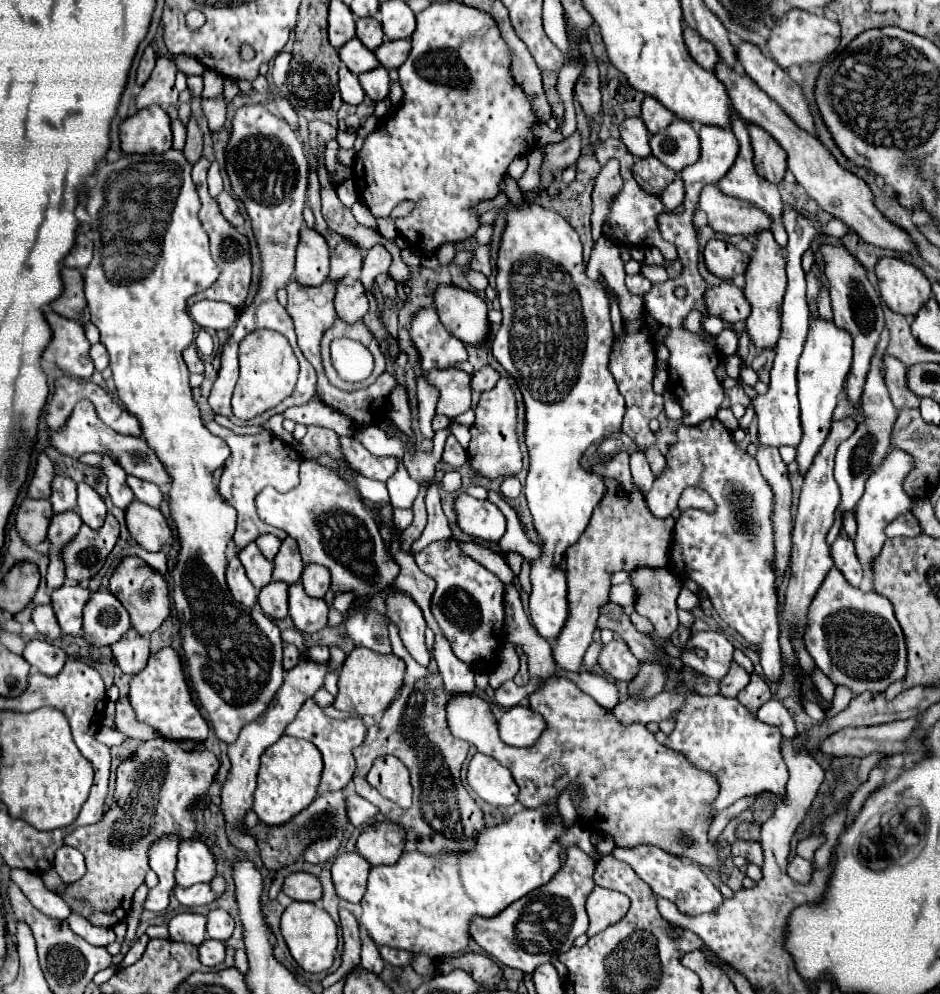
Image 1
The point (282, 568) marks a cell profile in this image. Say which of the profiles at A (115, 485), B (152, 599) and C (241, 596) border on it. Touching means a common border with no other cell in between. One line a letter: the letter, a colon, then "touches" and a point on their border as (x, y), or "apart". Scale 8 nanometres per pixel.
A: apart
B: apart
C: apart

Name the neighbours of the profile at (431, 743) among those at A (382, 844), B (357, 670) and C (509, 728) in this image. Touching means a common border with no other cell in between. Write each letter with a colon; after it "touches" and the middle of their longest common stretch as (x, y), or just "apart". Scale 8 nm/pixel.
A: touches (396, 823)
B: touches (388, 704)
C: apart

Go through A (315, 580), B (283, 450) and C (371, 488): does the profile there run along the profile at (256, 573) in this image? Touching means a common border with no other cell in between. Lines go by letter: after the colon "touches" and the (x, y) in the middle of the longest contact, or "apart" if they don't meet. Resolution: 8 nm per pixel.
A: apart
B: touches (247, 545)
C: apart

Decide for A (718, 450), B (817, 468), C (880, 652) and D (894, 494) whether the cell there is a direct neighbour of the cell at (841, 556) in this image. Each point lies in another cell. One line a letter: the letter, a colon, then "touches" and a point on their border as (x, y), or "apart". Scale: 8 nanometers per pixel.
A: apart
B: touches (831, 556)
C: touches (845, 577)
D: touches (858, 558)

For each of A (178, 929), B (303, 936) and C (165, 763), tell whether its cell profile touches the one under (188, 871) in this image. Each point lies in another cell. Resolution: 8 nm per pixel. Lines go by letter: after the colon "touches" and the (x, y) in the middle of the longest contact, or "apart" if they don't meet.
A: apart
B: apart
C: touches (189, 838)

